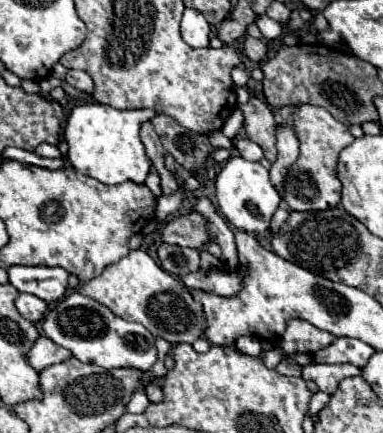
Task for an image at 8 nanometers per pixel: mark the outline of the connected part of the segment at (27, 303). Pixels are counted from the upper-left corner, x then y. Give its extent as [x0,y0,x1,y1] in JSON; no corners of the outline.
[16,293,48,323]

